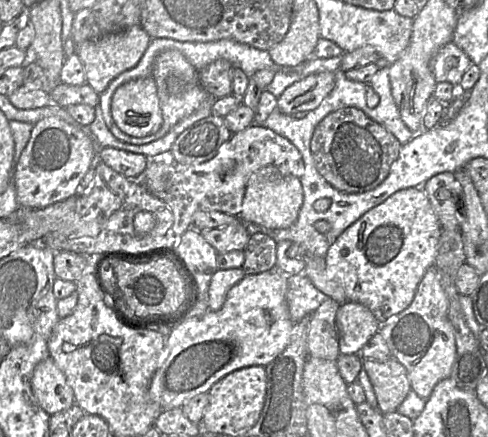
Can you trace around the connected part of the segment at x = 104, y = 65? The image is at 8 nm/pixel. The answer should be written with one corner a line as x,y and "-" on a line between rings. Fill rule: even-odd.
139,24
124,31
107,34
98,39
87,40
76,45
76,54
85,68
86,82
98,94
101,94
117,76
137,65
148,48
151,39

